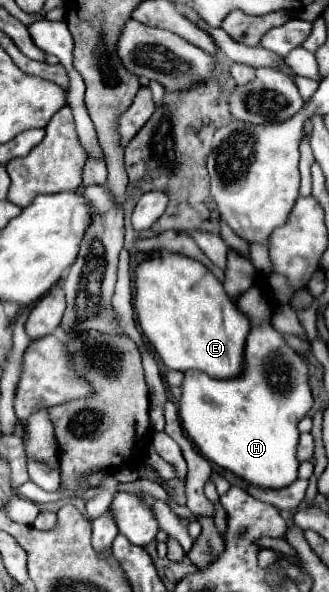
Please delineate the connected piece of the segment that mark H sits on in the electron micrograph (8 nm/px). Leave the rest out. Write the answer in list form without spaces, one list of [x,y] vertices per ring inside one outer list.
[[[253,327],[249,333],[249,341],[245,345],[245,371],[237,379],[211,379],[205,373],[191,371],[197,375],[185,373],[183,381],[183,395],[179,403],[179,415],[183,427],[191,441],[197,445],[203,457],[219,465],[221,469],[229,469],[245,483],[263,489],[263,491],[277,491],[289,487],[297,479],[297,445],[299,445],[299,431],[297,423],[307,415],[313,405],[311,389],[307,383],[307,365],[303,357],[299,357],[283,337],[271,327]]]

